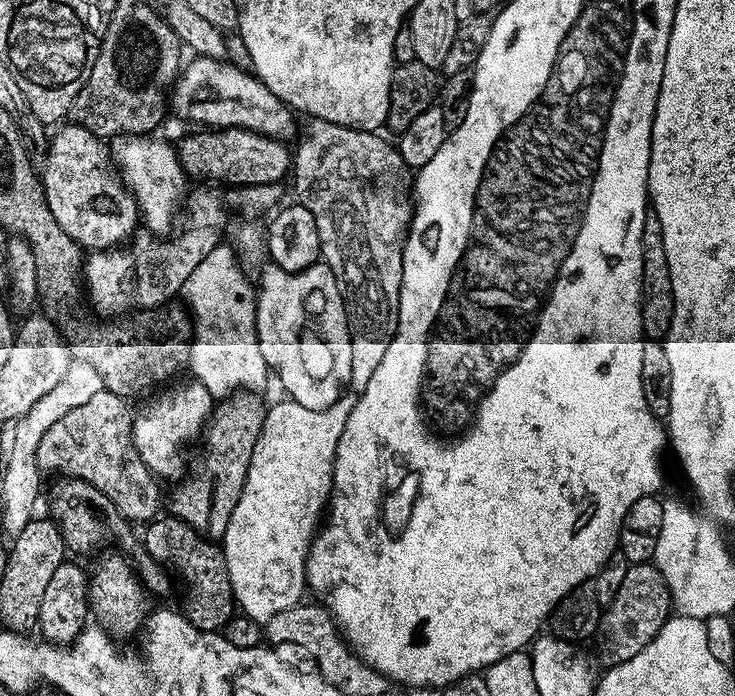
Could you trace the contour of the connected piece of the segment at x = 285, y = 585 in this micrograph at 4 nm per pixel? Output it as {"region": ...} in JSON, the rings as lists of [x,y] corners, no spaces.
{"region":[[[346,390],[334,406],[326,410],[306,410],[306,406],[291,398],[283,398],[269,412],[263,413],[264,425],[250,454],[242,494],[234,506],[234,514],[230,514],[230,522],[222,537],[233,601],[239,611],[252,620],[267,622],[274,618],[274,614],[282,614],[282,610],[290,610],[305,599],[308,550],[312,547],[322,513],[332,495],[332,471],[338,438],[342,438],[342,430],[346,430],[346,418],[350,418],[356,398],[357,393]]]}

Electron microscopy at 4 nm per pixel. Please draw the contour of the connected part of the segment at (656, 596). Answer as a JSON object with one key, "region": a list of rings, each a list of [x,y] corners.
{"region":[[[655,563],[629,564],[622,586],[618,586],[618,594],[614,594],[614,602],[606,605],[598,620],[601,662],[604,666],[630,662],[630,658],[641,652],[658,634],[658,630],[662,630],[673,612],[672,591]]]}

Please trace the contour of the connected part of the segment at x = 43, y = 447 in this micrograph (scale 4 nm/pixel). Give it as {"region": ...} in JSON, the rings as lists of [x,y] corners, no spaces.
{"region":[[[103,390],[94,395],[90,402],[70,410],[68,414],[59,418],[58,422],[46,431],[46,434],[43,434],[37,450],[37,466],[44,474],[60,472],[56,474],[64,478],[90,482],[90,486],[102,490],[102,494],[106,494],[106,498],[110,498],[110,502],[114,502],[117,512],[129,522],[137,522],[136,520],[151,522],[157,519],[162,512],[160,488],[156,485],[159,484],[157,477],[153,476],[151,470],[144,465],[138,450],[132,444],[134,412],[133,409],[128,409],[128,404],[129,401],[125,397]]]}

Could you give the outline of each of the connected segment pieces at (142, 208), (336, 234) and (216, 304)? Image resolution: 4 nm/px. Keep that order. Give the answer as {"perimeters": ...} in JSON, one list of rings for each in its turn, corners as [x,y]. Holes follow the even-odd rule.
{"perimeters":[[[[132,134],[115,141],[114,164],[120,167],[123,183],[134,193],[139,215],[152,232],[164,232],[172,224],[172,211],[184,192],[184,167],[175,147],[164,140],[152,140],[148,134]],[[124,175],[124,176],[123,176]],[[136,191],[136,192],[135,192]]],[[[312,120],[309,125],[304,137],[303,132],[299,137],[300,145],[294,148],[290,169],[291,175],[296,175],[295,199],[304,204],[310,214],[314,214],[314,226],[318,226],[320,239],[320,255],[323,263],[334,274],[344,299],[344,309],[348,311],[351,330],[356,336],[380,330],[382,343],[390,346],[396,333],[396,311],[400,305],[404,237],[412,223],[414,207],[410,180],[404,177],[404,159],[393,145],[391,148],[376,132],[363,132],[325,120]]],[[[221,242],[195,267],[182,291],[195,325],[187,367],[196,375],[195,383],[206,386],[213,398],[228,398],[241,390],[256,392],[267,386],[268,376],[270,380],[268,363],[262,358],[262,346],[258,346],[256,294],[244,275],[235,251]]]]}

